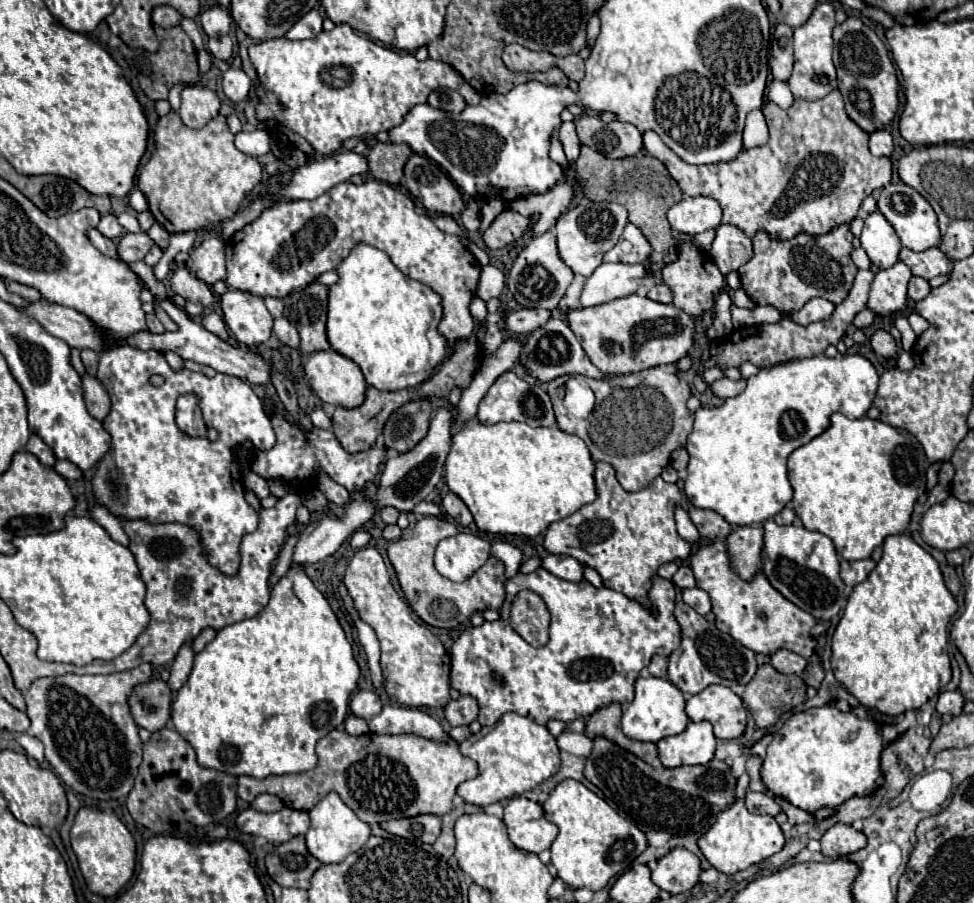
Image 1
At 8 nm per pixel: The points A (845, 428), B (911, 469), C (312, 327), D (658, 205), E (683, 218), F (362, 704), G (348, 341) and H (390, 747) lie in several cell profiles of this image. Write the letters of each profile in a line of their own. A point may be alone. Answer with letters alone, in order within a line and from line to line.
A B
C
D
E
F
G
H

